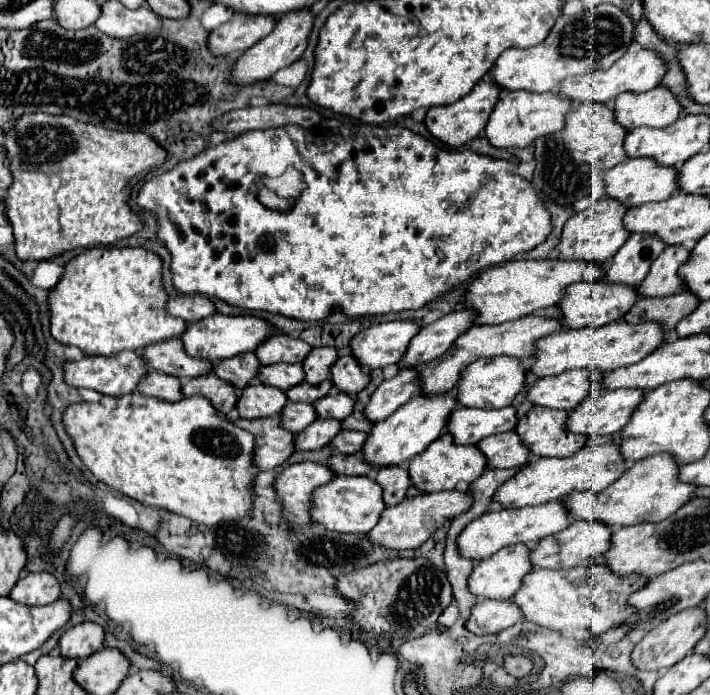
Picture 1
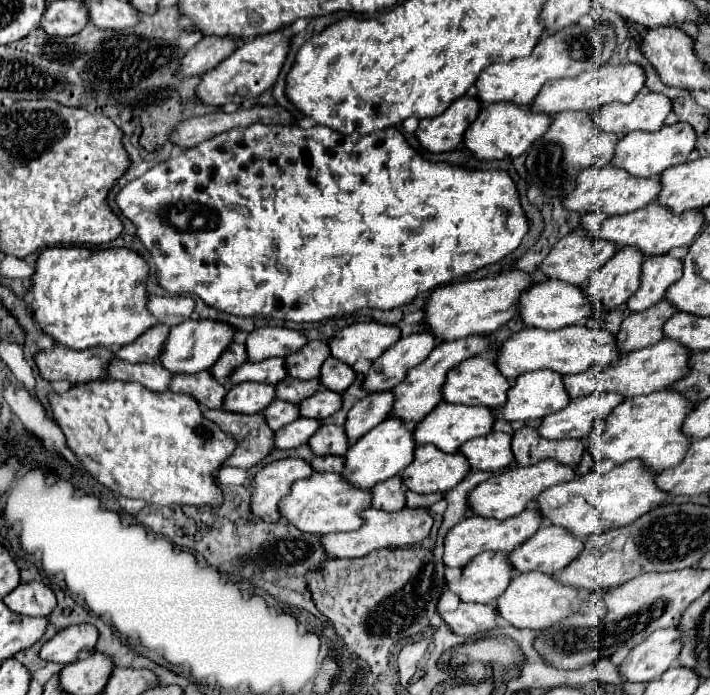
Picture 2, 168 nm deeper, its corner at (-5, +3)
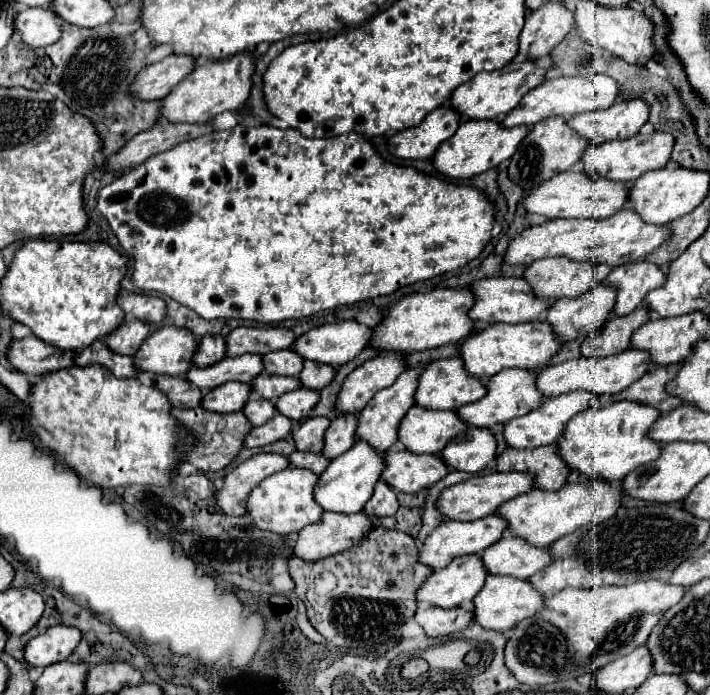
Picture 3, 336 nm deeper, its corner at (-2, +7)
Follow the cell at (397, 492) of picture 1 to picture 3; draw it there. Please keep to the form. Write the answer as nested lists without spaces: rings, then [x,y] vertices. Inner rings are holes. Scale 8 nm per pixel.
[[[378,480],[372,498],[364,504],[364,512],[370,516],[382,518],[382,516],[394,516],[398,508],[400,504],[398,504],[396,492],[384,480]]]

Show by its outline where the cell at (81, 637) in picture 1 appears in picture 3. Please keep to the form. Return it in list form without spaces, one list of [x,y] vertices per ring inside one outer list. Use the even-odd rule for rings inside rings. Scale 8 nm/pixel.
[[[52,626],[44,634],[32,638],[24,648],[24,660],[30,666],[50,666],[70,658],[80,644],[80,630],[76,626]]]

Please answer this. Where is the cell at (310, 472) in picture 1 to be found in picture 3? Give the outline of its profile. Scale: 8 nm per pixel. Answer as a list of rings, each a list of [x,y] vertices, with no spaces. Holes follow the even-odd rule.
[[[256,454],[250,460],[242,462],[240,466],[236,466],[234,470],[228,472],[228,476],[224,478],[222,488],[216,494],[216,500],[220,504],[220,508],[230,514],[230,516],[244,516],[246,506],[244,502],[248,502],[248,494],[268,476],[290,468],[288,458],[284,458],[282,454]]]

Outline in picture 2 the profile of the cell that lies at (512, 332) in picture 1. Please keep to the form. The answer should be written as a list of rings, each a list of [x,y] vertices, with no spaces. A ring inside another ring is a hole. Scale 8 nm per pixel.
[[[475,336],[475,338],[459,338],[455,342],[443,342],[433,348],[433,352],[411,372],[407,372],[405,380],[399,382],[391,392],[393,392],[393,408],[389,412],[389,418],[399,418],[407,426],[415,426],[419,420],[423,420],[439,402],[439,382],[443,382],[443,374],[451,370],[451,366],[457,366],[459,362],[467,360],[469,356],[477,356],[479,352],[489,350],[489,340],[485,336]]]

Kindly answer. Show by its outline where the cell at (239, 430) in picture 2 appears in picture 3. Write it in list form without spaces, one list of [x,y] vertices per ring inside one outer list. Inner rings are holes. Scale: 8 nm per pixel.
[[[196,408],[196,410],[172,410],[172,414],[188,428],[188,432],[192,432],[200,444],[186,456],[186,462],[194,464],[200,470],[222,470],[226,468],[236,456],[238,452],[244,448],[244,438],[248,434],[248,430],[252,428],[252,424],[248,422],[248,418],[242,412],[230,412],[230,414],[218,414],[218,412],[210,412],[204,408]]]

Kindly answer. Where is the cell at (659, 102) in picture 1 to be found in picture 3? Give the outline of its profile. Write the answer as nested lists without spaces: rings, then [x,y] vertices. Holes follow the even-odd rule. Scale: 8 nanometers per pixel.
[[[640,98],[634,100],[618,100],[614,102],[608,110],[592,110],[584,114],[576,114],[574,118],[568,120],[568,124],[584,138],[594,140],[598,136],[600,140],[614,140],[614,138],[630,138],[640,132],[640,128],[648,122],[648,102],[640,102]]]

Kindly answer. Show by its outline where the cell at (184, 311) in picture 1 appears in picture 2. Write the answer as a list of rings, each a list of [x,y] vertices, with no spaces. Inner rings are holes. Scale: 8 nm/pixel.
[[[149,296],[147,310],[167,326],[181,324],[191,318],[195,302],[187,296]]]

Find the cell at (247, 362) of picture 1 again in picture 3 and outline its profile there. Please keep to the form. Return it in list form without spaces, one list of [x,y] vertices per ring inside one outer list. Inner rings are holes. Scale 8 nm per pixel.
[[[204,336],[204,338],[200,338],[198,352],[194,356],[194,366],[198,366],[198,368],[214,366],[222,358],[226,358],[226,338],[224,336]]]

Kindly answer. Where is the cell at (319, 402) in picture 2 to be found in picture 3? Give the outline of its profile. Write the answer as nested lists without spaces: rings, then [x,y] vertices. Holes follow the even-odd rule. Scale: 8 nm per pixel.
[[[300,388],[300,390],[280,396],[280,400],[276,402],[276,410],[294,422],[302,422],[318,402],[320,402],[318,392],[308,390],[308,388]]]

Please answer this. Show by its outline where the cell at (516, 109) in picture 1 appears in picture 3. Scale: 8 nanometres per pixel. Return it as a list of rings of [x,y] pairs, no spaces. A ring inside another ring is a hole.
[[[466,120],[460,124],[460,128],[452,138],[440,144],[440,148],[432,158],[434,168],[448,178],[456,180],[472,178],[508,160],[516,152],[516,146],[526,138],[528,130],[530,130],[528,126],[516,126],[516,130],[500,130],[500,120]]]

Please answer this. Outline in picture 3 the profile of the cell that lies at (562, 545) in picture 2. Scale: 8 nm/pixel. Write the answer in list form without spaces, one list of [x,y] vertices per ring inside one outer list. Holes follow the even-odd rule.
[[[504,534],[502,540],[486,548],[482,560],[490,574],[528,580],[532,574],[552,564],[552,554],[546,546],[536,550],[536,546],[528,546],[528,542],[520,542],[520,538],[508,538],[508,534]]]

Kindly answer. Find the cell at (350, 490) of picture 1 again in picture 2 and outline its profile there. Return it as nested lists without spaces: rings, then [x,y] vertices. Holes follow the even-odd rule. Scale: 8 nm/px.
[[[313,472],[311,478],[291,484],[289,494],[279,500],[279,514],[285,524],[293,524],[301,532],[323,536],[329,532],[357,530],[363,524],[359,518],[359,510],[365,510],[367,506],[371,506],[371,492],[351,490],[351,486],[347,486],[347,482],[339,478],[339,474]]]

